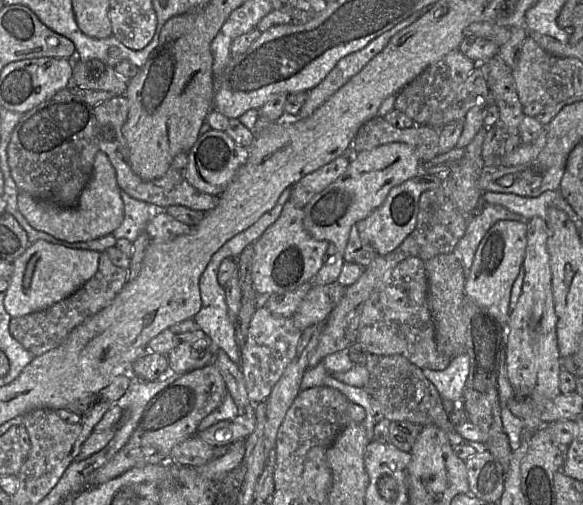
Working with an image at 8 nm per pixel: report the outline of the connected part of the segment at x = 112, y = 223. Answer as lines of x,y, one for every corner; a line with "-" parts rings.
98,151
95,155
93,172
74,207
63,207
55,203
36,199
19,191
17,205
20,213
36,230
43,231
66,242
86,242
114,232
123,221
124,205
116,179
116,171
107,155

